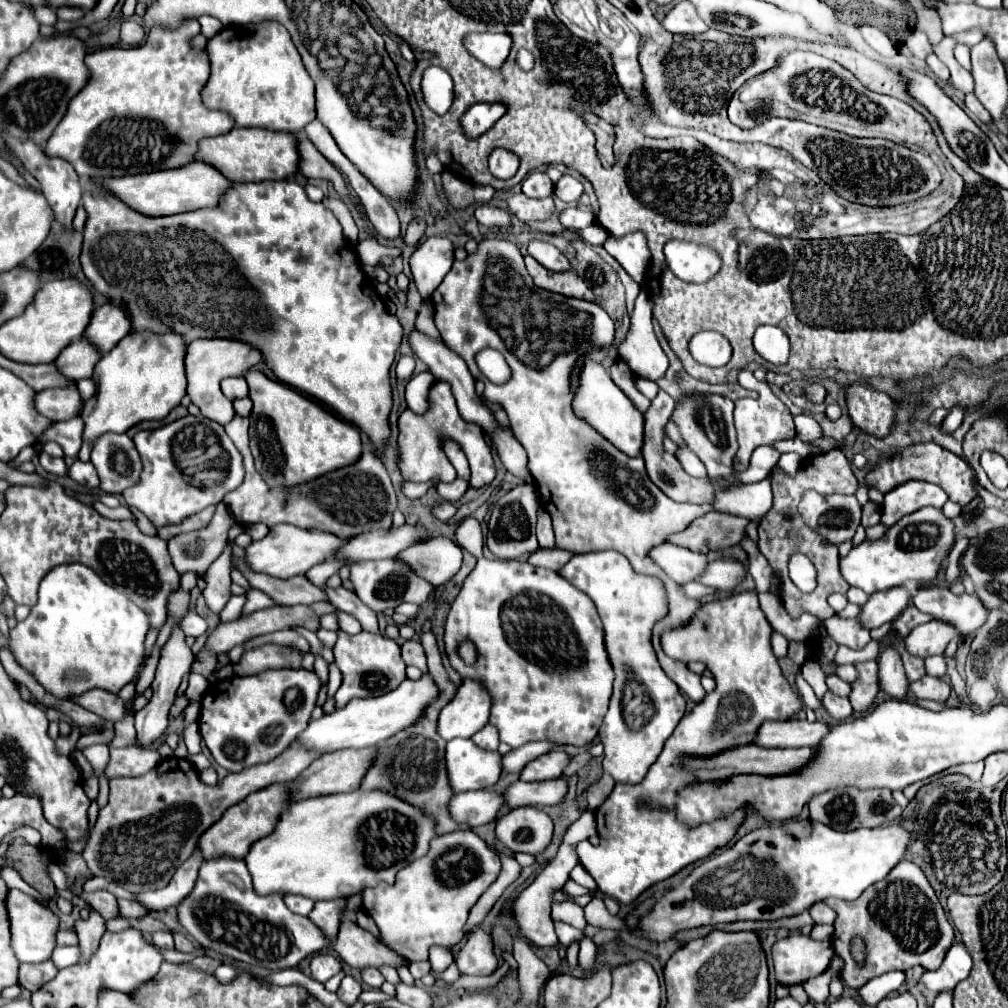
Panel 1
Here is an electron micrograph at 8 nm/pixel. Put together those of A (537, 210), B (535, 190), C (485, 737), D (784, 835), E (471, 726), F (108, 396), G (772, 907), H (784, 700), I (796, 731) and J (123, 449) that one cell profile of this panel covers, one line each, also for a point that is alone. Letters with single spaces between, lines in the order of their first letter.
A
B
C
D G
E
F
H
I
J

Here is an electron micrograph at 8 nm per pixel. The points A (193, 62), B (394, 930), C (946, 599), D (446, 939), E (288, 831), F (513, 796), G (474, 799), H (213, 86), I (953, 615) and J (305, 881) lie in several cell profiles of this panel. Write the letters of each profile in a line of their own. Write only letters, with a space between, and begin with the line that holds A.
A
B D
C I
E J
F
G
H

